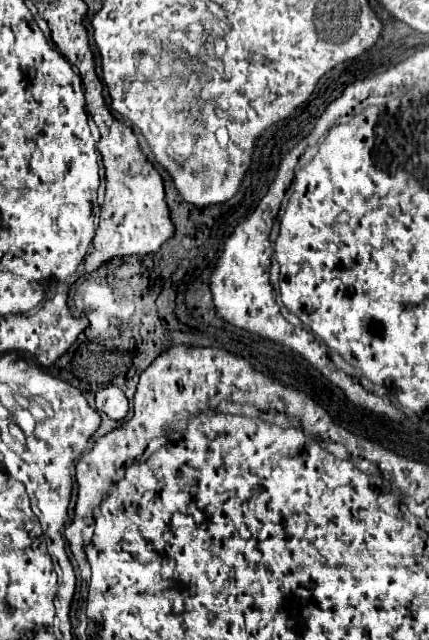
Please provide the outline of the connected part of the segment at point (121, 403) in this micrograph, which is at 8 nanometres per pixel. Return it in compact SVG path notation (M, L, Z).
M106 386L96 392L96 410L112 420L122 420L128 414L128 398L118 386Z

